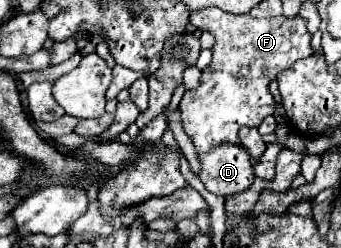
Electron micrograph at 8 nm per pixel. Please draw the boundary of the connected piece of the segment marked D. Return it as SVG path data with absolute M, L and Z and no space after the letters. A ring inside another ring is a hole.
M219 145L201 157L201 181L215 195L237 195L251 187L255 175L251 155L241 145Z

